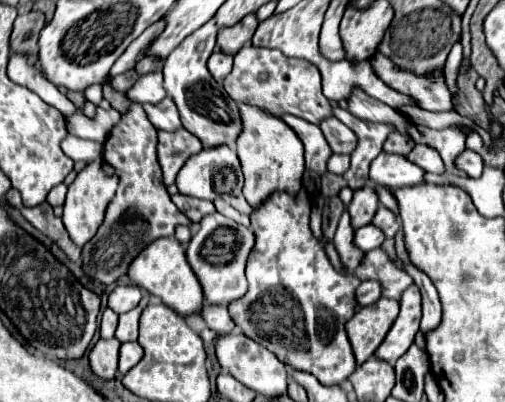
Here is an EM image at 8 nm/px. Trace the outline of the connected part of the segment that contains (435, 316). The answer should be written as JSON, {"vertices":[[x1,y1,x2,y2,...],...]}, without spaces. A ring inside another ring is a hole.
{"vertices":[[399,231,395,239,397,239,397,255,403,259,403,263,405,263,405,271,413,277,415,285,421,289,421,297,423,297,421,333,427,335,427,333,433,331,433,329,439,325,439,321,441,321,441,303,439,303,439,297,437,297,437,291,435,291,431,279,429,279,423,271,419,271,417,267,411,265,409,255,407,255,407,251,405,251,405,243,403,243,403,233]]}

